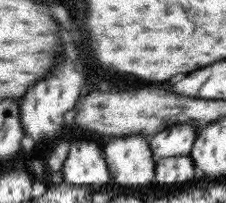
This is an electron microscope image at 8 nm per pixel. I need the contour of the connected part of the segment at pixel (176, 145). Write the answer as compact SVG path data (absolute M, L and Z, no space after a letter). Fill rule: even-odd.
M189 123L169 125L149 138L149 146L154 161L165 157L190 155L199 131Z

